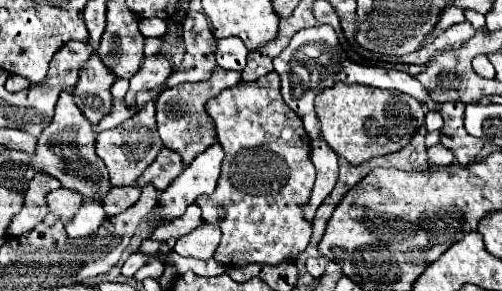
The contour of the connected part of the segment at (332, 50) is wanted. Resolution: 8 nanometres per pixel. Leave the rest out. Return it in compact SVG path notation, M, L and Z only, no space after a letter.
M315 25L315 27L307 27L307 29L297 31L293 35L291 43L273 59L273 65L275 65L275 71L281 77L281 95L283 95L285 103L303 119L305 131L311 139L319 137L313 99L315 99L317 93L321 93L327 87L333 87L333 83L337 83L337 81L361 83L361 85L371 85L371 87L379 87L379 89L397 89L401 93L407 93L407 95L419 99L431 111L437 111L437 105L427 97L425 87L421 87L421 83L415 77L411 77L409 73L395 71L395 69L385 69L385 67L359 65L359 63L351 61L343 53L335 29L329 27L329 25Z

